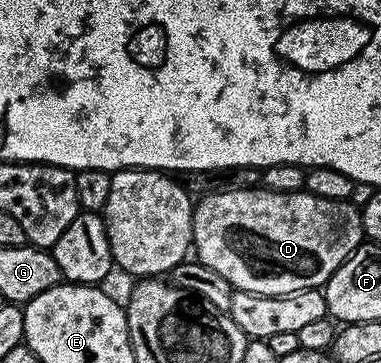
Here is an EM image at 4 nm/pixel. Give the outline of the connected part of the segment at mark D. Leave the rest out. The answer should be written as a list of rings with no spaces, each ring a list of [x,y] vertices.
[[[265,187],[246,188],[245,190],[225,190],[224,192],[211,192],[209,195],[202,197],[194,205],[191,213],[193,218],[193,234],[191,235],[191,243],[193,252],[198,263],[209,266],[209,270],[217,270],[217,274],[221,274],[221,278],[225,278],[225,282],[229,282],[232,289],[240,292],[248,292],[249,294],[257,294],[258,296],[288,296],[294,292],[301,290],[309,290],[310,288],[322,289],[326,285],[327,280],[337,271],[346,260],[351,259],[351,255],[355,253],[355,249],[364,243],[365,235],[362,228],[362,214],[360,209],[355,208],[350,200],[342,200],[341,202],[333,202],[329,198],[317,198],[313,194],[309,194],[306,190],[302,192],[274,192]]]

